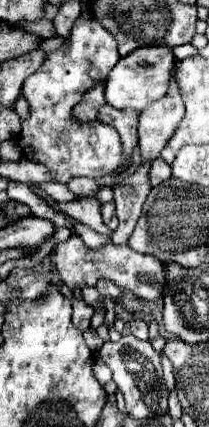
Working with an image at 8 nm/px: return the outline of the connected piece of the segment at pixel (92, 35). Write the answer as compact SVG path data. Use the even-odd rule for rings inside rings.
M79 17L71 29L71 35L63 41L63 45L55 51L45 53L45 61L41 69L29 75L23 83L23 95L29 103L29 119L21 121L21 135L19 135L19 141L23 145L21 146L23 157L45 163L59 183L67 183L71 177L103 177L107 173L113 173L121 163L119 159L121 141L119 141L119 133L113 127L95 121L87 121L87 123L71 121L71 107L81 101L85 91L93 89L97 83L105 83L109 71L113 69L113 65L117 65L117 61L119 61L119 53L113 35L101 25L97 25L95 19Z

